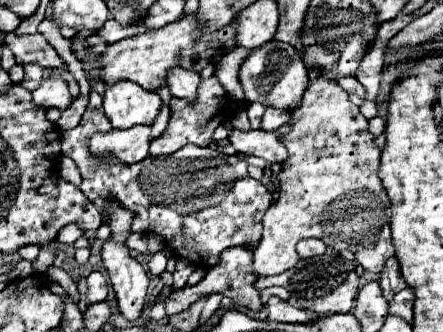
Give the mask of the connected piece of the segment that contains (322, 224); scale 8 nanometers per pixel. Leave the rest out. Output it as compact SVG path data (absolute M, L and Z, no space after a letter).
M318 78L306 88L300 106L290 110L288 126L290 130L280 138L288 150L288 162L282 162L282 170L278 174L278 200L262 219L262 239L253 252L254 274L272 276L296 266L296 244L304 238L320 238L326 246L338 252L350 250L364 270L376 274L382 272L386 258L394 256L394 246L390 240L390 200L382 180L378 178L380 148L372 142L374 136L368 132L368 120L360 114L358 106L350 102L344 88L332 80Z

